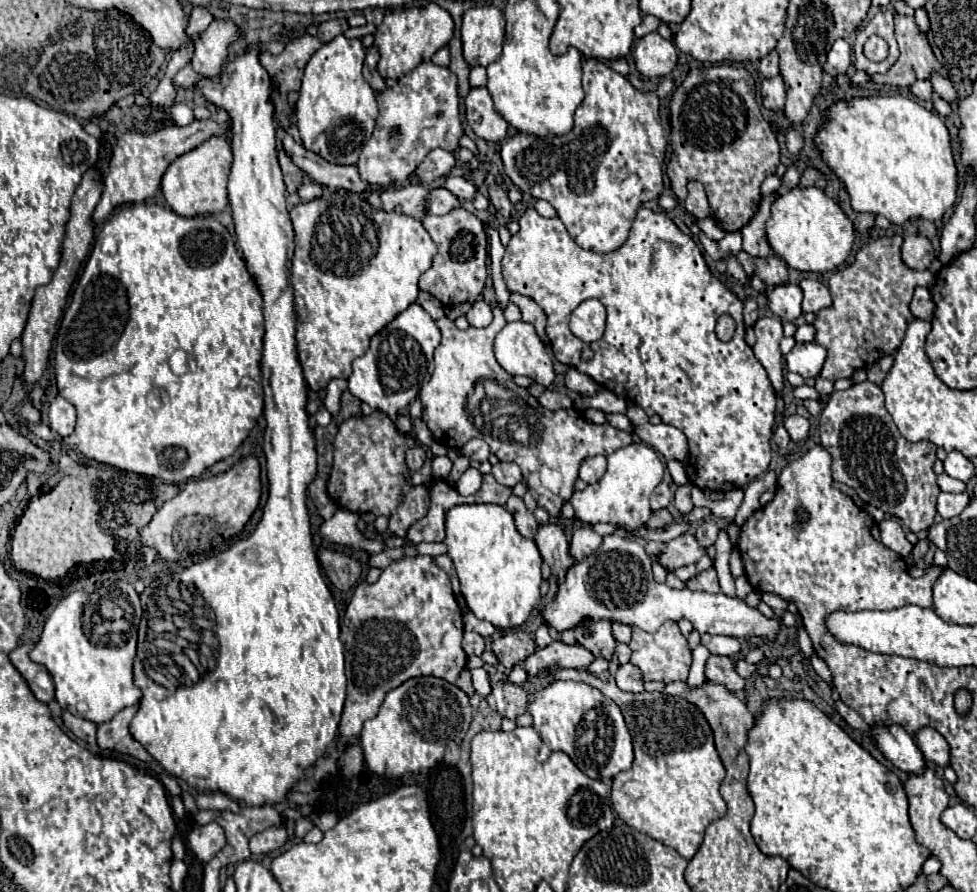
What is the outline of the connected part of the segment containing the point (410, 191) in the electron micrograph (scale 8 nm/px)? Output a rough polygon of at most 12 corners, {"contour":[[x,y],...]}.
{"contour":[[420,183],[380,189],[384,211],[426,215],[428,189]]}

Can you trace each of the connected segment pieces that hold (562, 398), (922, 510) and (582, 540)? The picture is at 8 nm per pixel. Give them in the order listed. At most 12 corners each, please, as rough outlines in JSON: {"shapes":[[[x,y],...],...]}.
{"shapes":[[[546,389],[538,401],[542,407],[570,407],[570,397]],[[870,381],[834,391],[834,481],[932,527],[936,445],[900,435]],[[580,527],[570,541],[570,553],[582,561],[602,545],[592,527]]]}

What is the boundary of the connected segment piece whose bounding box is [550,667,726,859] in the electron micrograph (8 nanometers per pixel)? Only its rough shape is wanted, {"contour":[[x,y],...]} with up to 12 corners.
{"contour":[[552,669],[618,703],[634,763],[612,807],[632,829],[698,851],[726,815],[702,711]]}

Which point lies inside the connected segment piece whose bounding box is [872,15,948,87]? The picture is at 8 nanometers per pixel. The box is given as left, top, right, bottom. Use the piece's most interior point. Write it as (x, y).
(916, 61)

